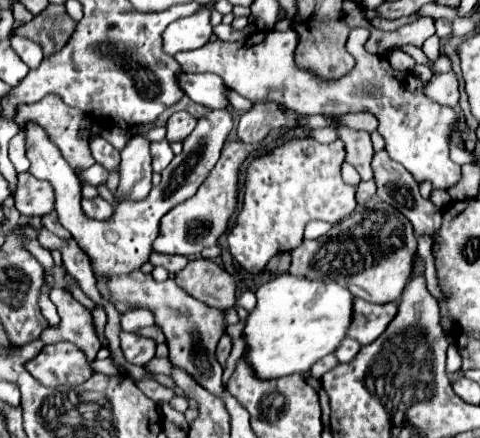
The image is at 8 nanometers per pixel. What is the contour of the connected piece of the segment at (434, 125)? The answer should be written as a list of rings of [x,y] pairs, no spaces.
[[[360,27],[350,32],[346,49],[354,59],[358,54],[358,61],[348,75],[330,85],[328,81],[320,81],[314,75],[296,69],[298,36],[293,29],[285,32],[256,31],[252,45],[226,43],[220,39],[208,41],[200,49],[178,53],[176,61],[186,73],[216,73],[230,89],[250,101],[270,99],[300,115],[370,111],[380,121],[378,131],[386,139],[386,151],[394,161],[402,163],[418,183],[430,181],[434,189],[454,187],[462,177],[460,165],[456,165],[448,155],[448,135],[452,133],[456,111],[430,101],[422,93],[424,83],[412,73],[408,75],[392,69],[384,55],[370,55],[365,48],[358,49],[361,45],[364,47],[369,36],[368,29]]]

